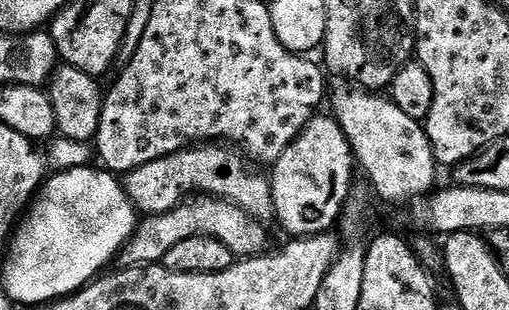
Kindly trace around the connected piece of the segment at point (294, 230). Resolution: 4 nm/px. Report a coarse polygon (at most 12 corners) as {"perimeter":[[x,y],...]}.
{"perimeter":[[316,114],[270,172],[291,237],[340,222],[357,175],[341,125]]}

